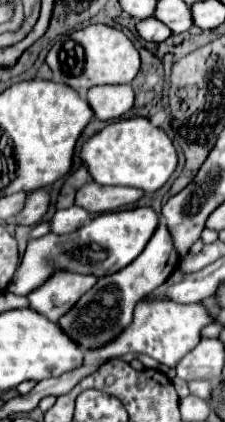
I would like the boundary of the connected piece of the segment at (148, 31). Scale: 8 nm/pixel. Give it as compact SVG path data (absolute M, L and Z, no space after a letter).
M149 17L149 19L141 21L141 23L137 25L137 31L139 31L139 35L141 35L145 41L153 41L153 43L161 43L161 41L165 41L165 39L171 35L169 27L165 27L165 25L163 25L159 19L155 19L155 17Z

